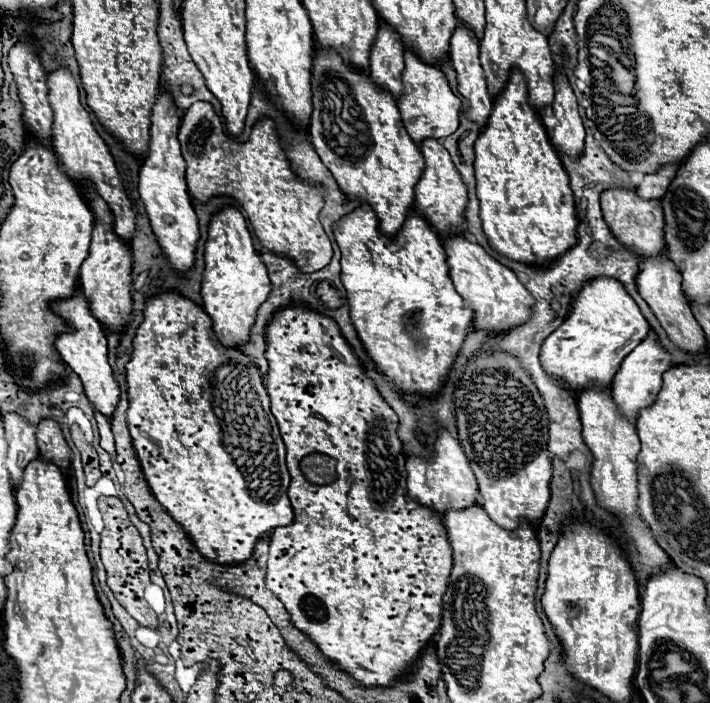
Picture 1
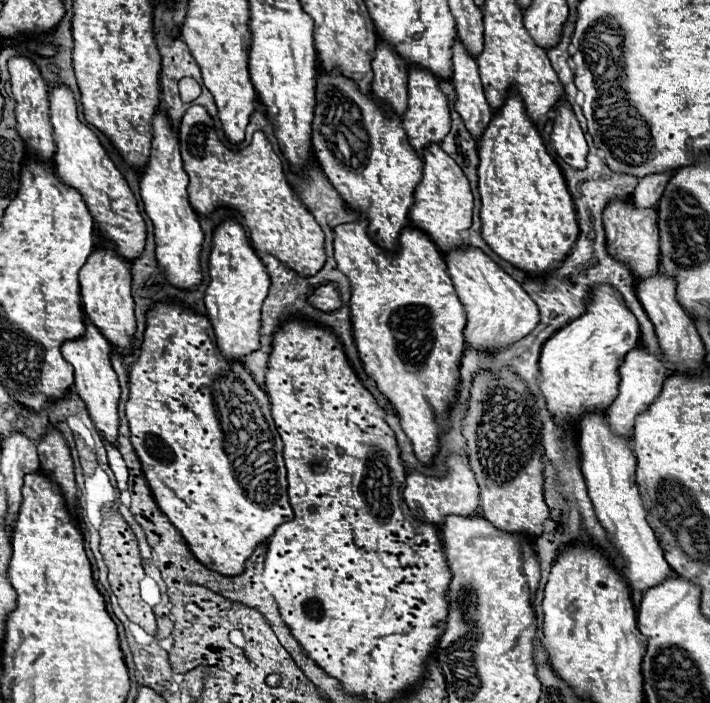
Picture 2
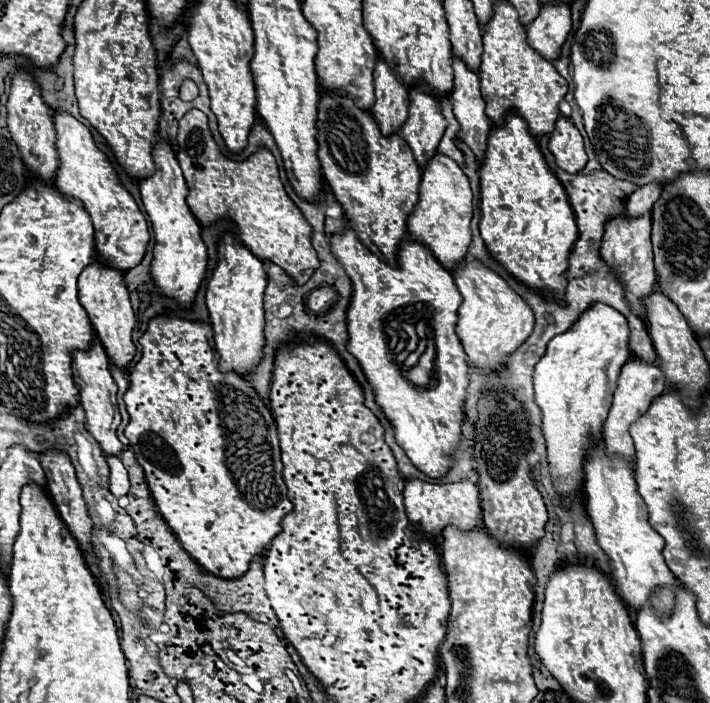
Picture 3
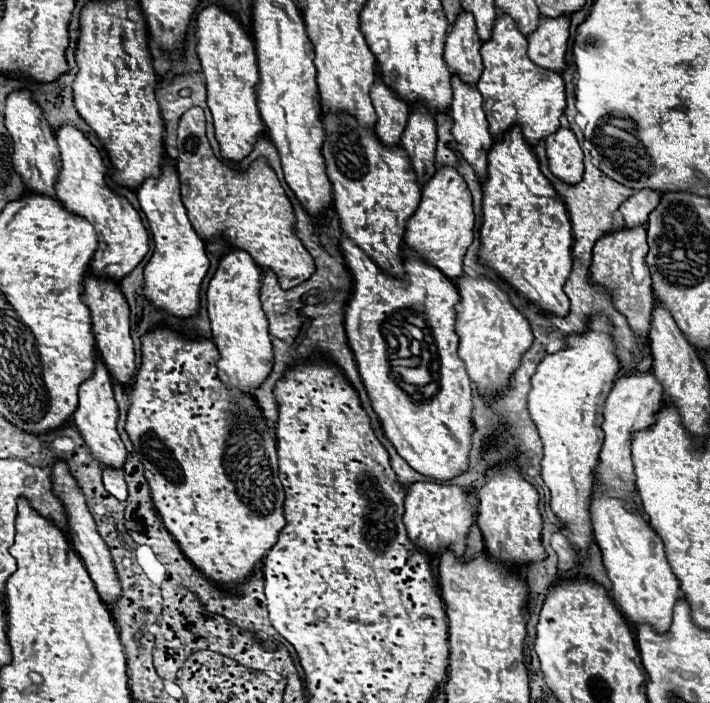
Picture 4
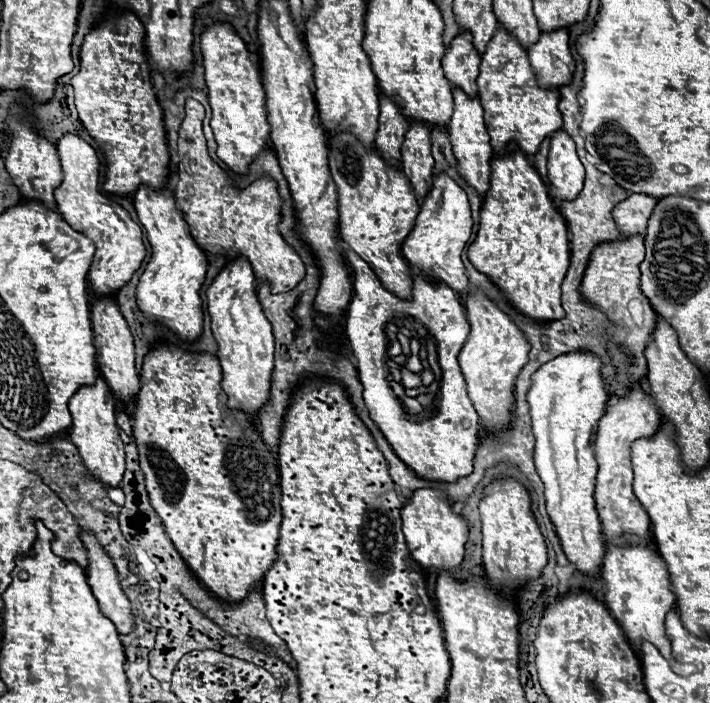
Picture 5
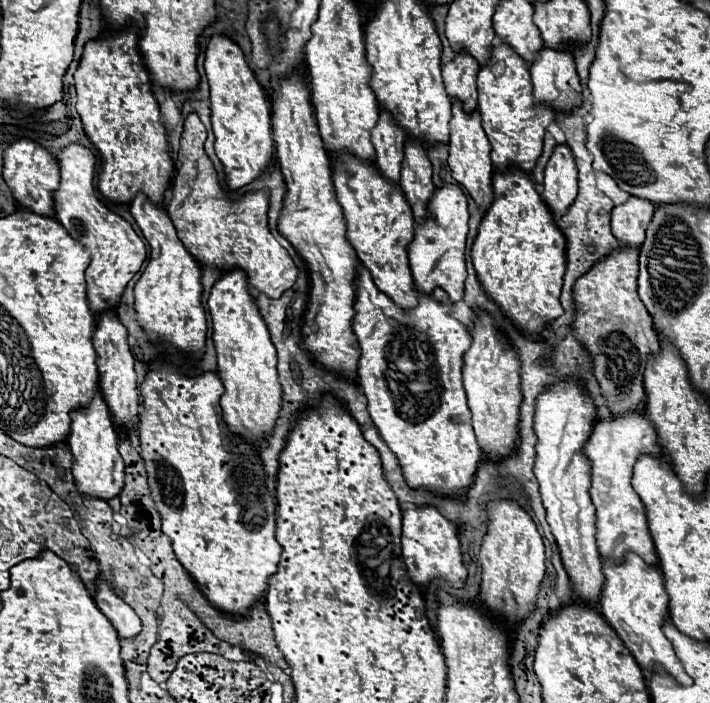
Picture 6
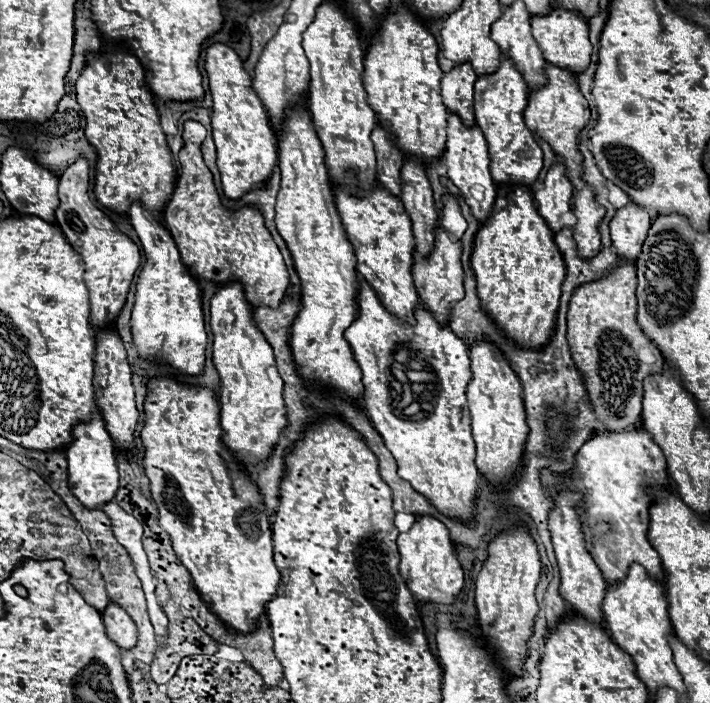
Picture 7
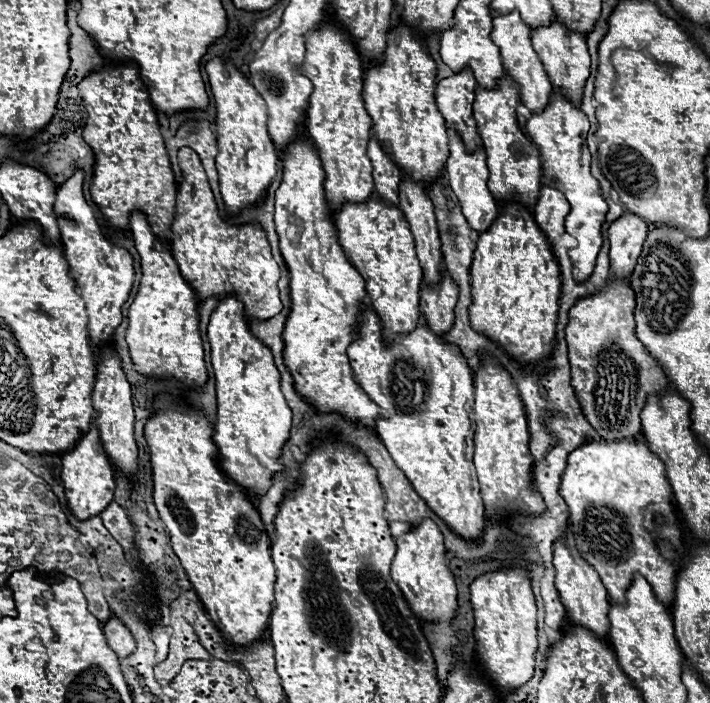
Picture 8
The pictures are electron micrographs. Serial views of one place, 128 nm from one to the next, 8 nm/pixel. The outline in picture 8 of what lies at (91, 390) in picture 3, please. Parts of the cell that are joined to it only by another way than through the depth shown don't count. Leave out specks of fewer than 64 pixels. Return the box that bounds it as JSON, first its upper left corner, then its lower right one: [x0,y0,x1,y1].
[60,426,116,520]

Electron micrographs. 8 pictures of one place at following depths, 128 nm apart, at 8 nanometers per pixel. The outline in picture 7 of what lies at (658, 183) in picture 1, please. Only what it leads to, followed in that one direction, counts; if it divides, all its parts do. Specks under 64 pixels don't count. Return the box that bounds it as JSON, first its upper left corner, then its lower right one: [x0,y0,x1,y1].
[610,202,650,260]

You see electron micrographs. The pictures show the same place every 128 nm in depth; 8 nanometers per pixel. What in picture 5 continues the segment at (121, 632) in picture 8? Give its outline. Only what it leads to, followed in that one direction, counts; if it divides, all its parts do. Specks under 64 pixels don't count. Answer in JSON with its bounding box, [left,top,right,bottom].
[80,532,134,634]

